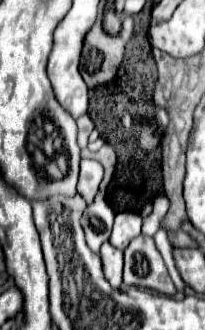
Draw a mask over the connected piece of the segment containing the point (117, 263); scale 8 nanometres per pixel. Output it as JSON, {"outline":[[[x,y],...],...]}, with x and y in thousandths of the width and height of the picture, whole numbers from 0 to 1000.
{"outline":[[[512,733],[483,758],[493,770],[493,794],[502,794],[502,830],[522,842],[522,855],[551,873],[590,867],[590,842],[600,842],[600,758],[571,758],[551,745],[532,745],[532,733]]]}

